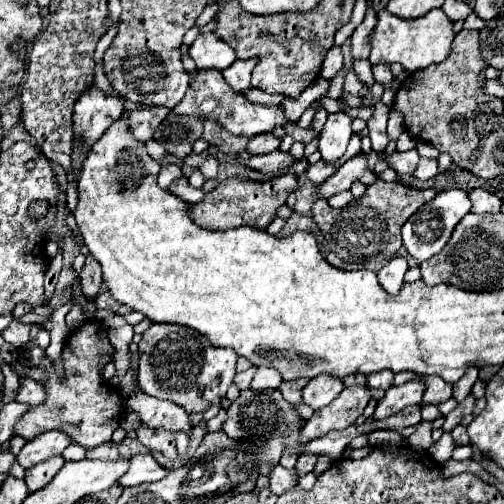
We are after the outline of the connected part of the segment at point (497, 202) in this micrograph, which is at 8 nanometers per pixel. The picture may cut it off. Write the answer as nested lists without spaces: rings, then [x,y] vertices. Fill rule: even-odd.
[[[472,190],[468,192],[468,198],[472,200],[472,212],[474,214],[490,214],[490,212],[500,212],[500,206],[502,206],[502,200],[488,192],[488,190]]]

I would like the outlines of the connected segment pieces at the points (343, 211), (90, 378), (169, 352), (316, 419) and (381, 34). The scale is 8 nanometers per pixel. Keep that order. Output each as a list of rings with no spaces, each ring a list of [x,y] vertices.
[[[378,178],[366,188],[366,194],[360,200],[352,200],[344,208],[332,208],[326,200],[316,200],[312,218],[336,256],[356,264],[378,264],[396,256],[402,246],[402,224],[436,194],[436,190],[414,190],[402,182],[384,182]]]
[[[96,320],[84,322],[70,336],[68,344],[62,350],[66,382],[60,382],[56,374],[50,374],[48,382],[44,384],[44,390],[48,394],[46,402],[42,406],[30,408],[18,420],[16,434],[26,440],[32,440],[46,430],[62,430],[72,438],[74,444],[80,444],[86,450],[110,442],[114,430],[120,426],[122,410],[118,408],[118,390],[112,390],[102,380],[100,372],[112,360],[112,356],[114,356],[114,348],[108,342],[106,328]]]
[[[150,324],[150,328],[142,334],[138,348],[140,348],[140,372],[138,372],[140,390],[146,392],[148,396],[172,400],[184,406],[186,412],[190,414],[192,426],[198,426],[208,406],[220,404],[226,398],[226,390],[236,376],[238,354],[232,348],[212,346],[204,334],[188,326]]]
[[[350,386],[344,388],[328,406],[316,410],[310,420],[306,420],[300,442],[306,444],[308,440],[316,440],[326,436],[332,430],[344,430],[356,422],[356,418],[364,412],[370,400],[370,390],[364,386]]]
[[[386,10],[378,12],[378,24],[372,32],[372,52],[370,52],[370,62],[378,64],[380,60],[392,64],[400,62],[408,72],[416,72],[422,68],[428,68],[432,64],[440,64],[450,56],[452,42],[454,42],[454,22],[442,12],[442,10],[432,10],[420,18],[414,20],[404,20],[396,18]]]

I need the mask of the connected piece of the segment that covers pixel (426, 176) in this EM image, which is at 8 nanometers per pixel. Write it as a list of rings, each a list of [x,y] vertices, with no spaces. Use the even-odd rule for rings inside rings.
[[[420,158],[420,164],[418,164],[414,176],[416,176],[418,180],[430,180],[430,178],[434,178],[438,172],[440,172],[440,170],[438,170],[438,162],[436,162],[436,160]]]

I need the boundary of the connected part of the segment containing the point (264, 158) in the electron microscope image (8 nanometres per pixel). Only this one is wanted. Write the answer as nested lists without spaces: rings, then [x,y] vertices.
[[[270,152],[270,154],[262,154],[262,156],[250,156],[246,160],[242,160],[242,164],[246,168],[252,168],[252,170],[258,170],[262,174],[276,174],[288,166],[294,164],[294,160],[290,158],[288,152]]]

